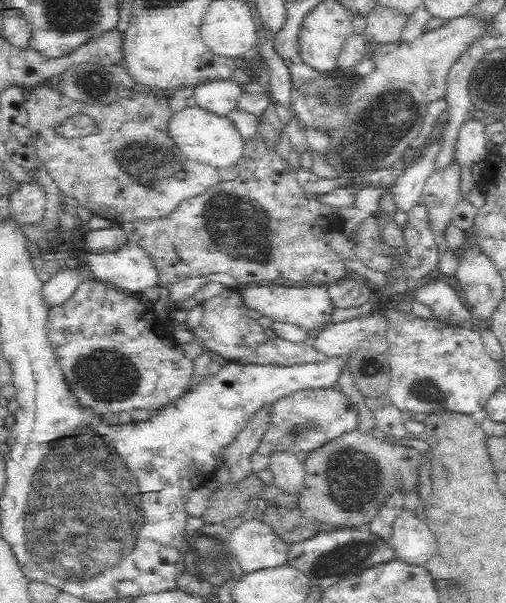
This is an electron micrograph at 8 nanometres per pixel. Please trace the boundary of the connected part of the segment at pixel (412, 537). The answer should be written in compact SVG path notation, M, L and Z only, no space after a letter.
M405 509L395 517L386 540L393 546L397 560L413 565L423 565L438 548L434 533L415 510Z

